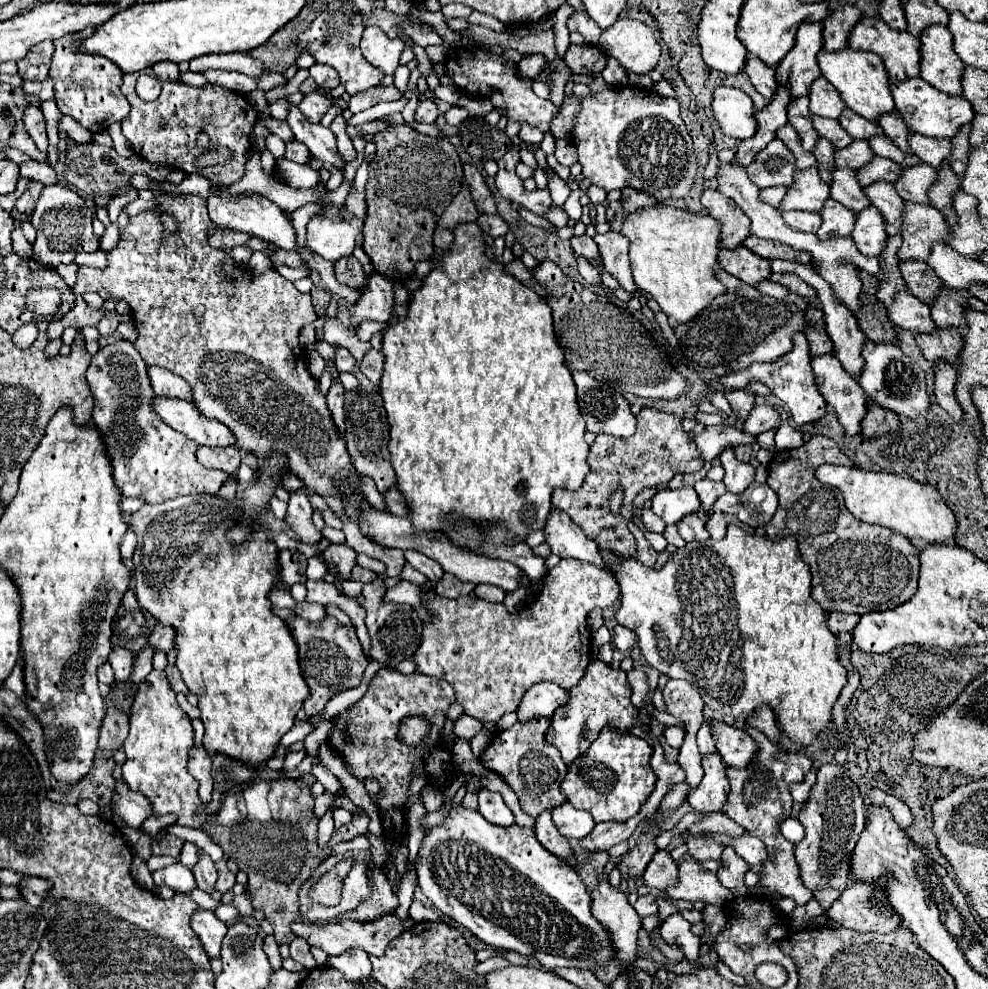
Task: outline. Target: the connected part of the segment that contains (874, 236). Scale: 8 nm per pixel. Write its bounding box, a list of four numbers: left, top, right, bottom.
[850,206,888,256]

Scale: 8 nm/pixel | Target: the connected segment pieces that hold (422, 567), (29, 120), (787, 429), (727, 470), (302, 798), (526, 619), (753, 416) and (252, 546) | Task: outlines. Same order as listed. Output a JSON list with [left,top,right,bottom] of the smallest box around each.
[[404,552,442,591],[24,106,48,152],[776,420,802,450],[718,448,755,494],[202,768,368,944],[414,558,620,722],[744,406,780,434],[128,494,310,768]]

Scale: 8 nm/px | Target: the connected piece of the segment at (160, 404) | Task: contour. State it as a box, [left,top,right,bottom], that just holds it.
[154,398,234,446]

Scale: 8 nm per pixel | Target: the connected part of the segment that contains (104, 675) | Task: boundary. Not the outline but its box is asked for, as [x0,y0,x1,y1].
[98,662,114,686]

